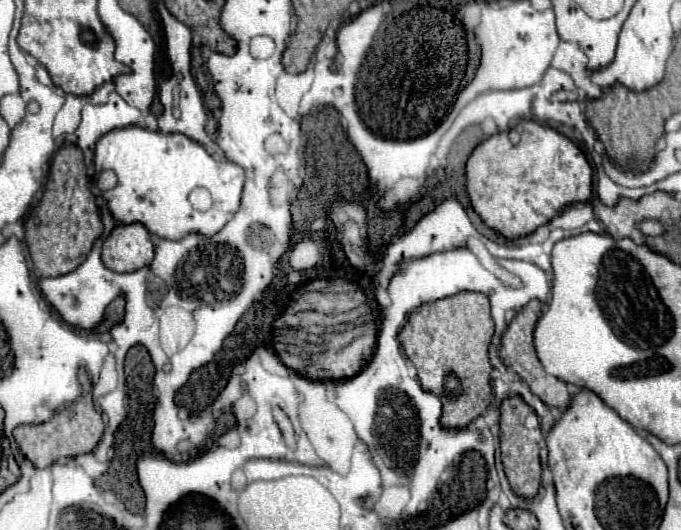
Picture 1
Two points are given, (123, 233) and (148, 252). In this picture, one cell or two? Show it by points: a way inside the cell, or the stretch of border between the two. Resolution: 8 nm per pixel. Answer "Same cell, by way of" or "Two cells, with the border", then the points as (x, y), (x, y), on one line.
Same cell, by way of (140, 239)

